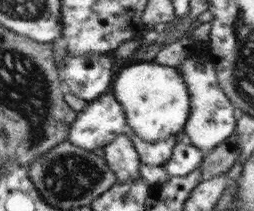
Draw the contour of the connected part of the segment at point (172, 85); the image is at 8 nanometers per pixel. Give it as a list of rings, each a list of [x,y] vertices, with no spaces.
[[[156,61],[132,64],[124,68],[114,81],[112,90],[116,93],[118,102],[126,109],[126,116],[129,119],[129,130],[137,133],[144,141],[162,141],[176,133],[184,131],[185,125],[191,115],[192,98],[189,94],[189,87],[182,71],[178,67],[162,66]]]

